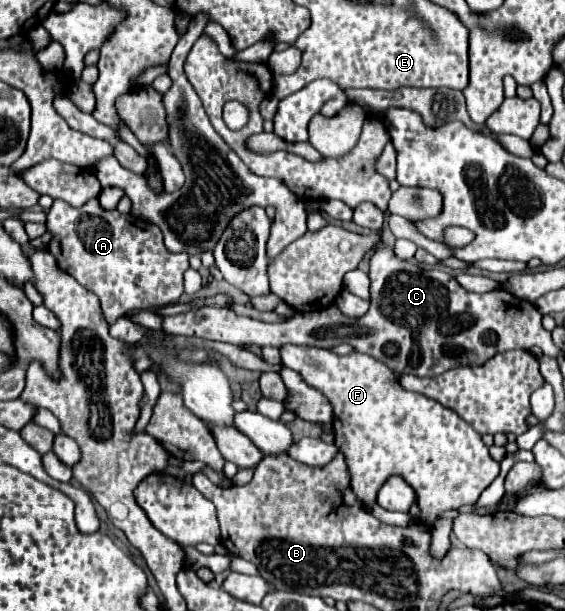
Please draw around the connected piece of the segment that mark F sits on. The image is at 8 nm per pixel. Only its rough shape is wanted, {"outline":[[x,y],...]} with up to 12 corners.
{"outline":[[280,347],[334,407],[370,509],[390,475],[418,521],[498,477],[480,435],[370,355]]}

